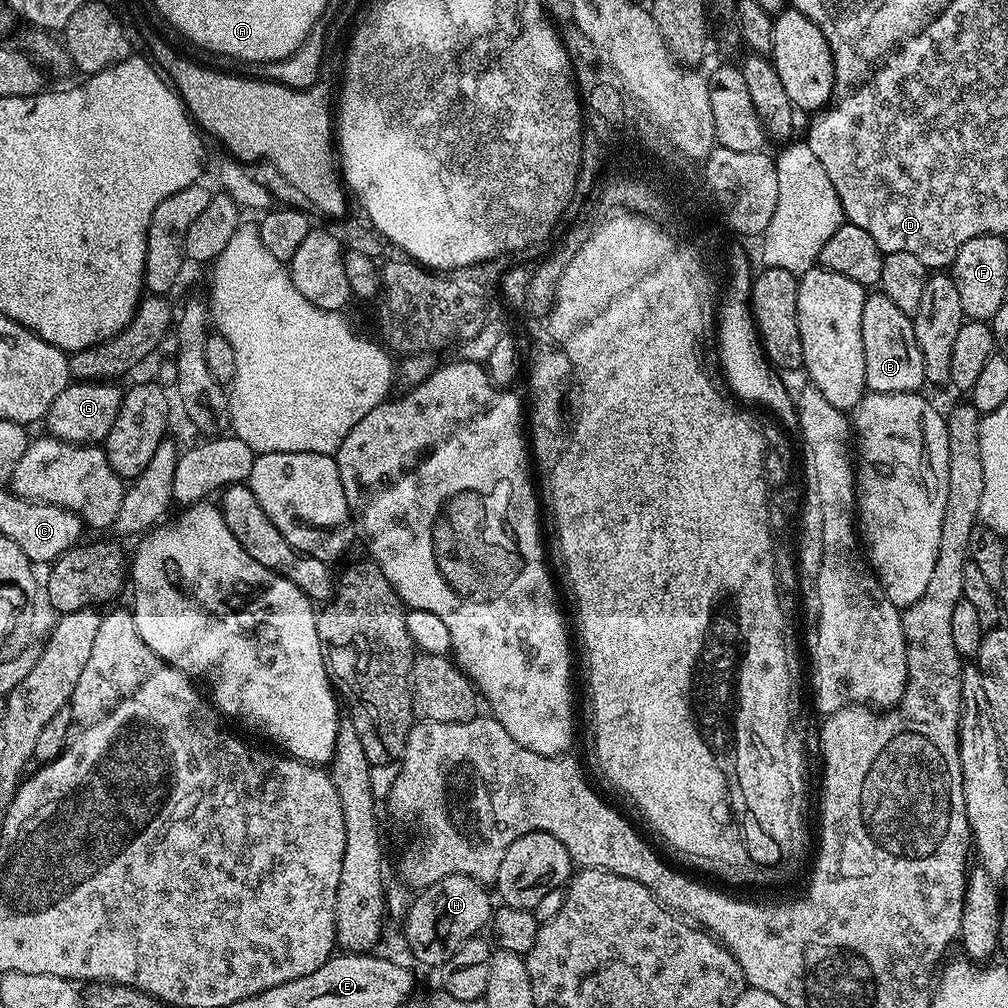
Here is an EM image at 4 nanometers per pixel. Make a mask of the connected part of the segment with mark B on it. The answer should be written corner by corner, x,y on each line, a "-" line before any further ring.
876,290
865,295
862,306
862,354
866,358
864,387
869,392
902,394
920,392
925,387
922,370
922,350
918,350
918,338
914,338
912,317
907,316
890,298

